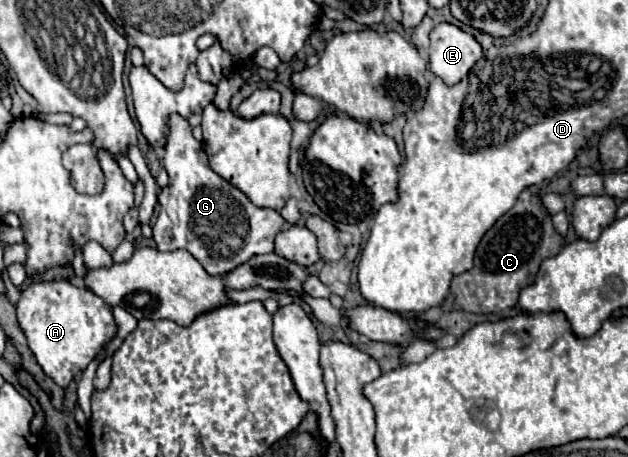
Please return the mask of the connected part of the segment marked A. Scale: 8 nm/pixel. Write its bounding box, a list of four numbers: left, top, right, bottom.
[17,280,117,388]

